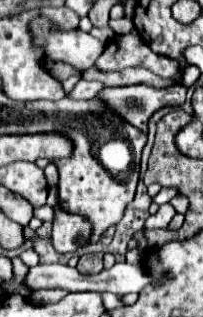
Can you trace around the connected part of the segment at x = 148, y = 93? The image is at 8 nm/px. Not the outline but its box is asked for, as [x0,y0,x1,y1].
[97,83,187,133]

